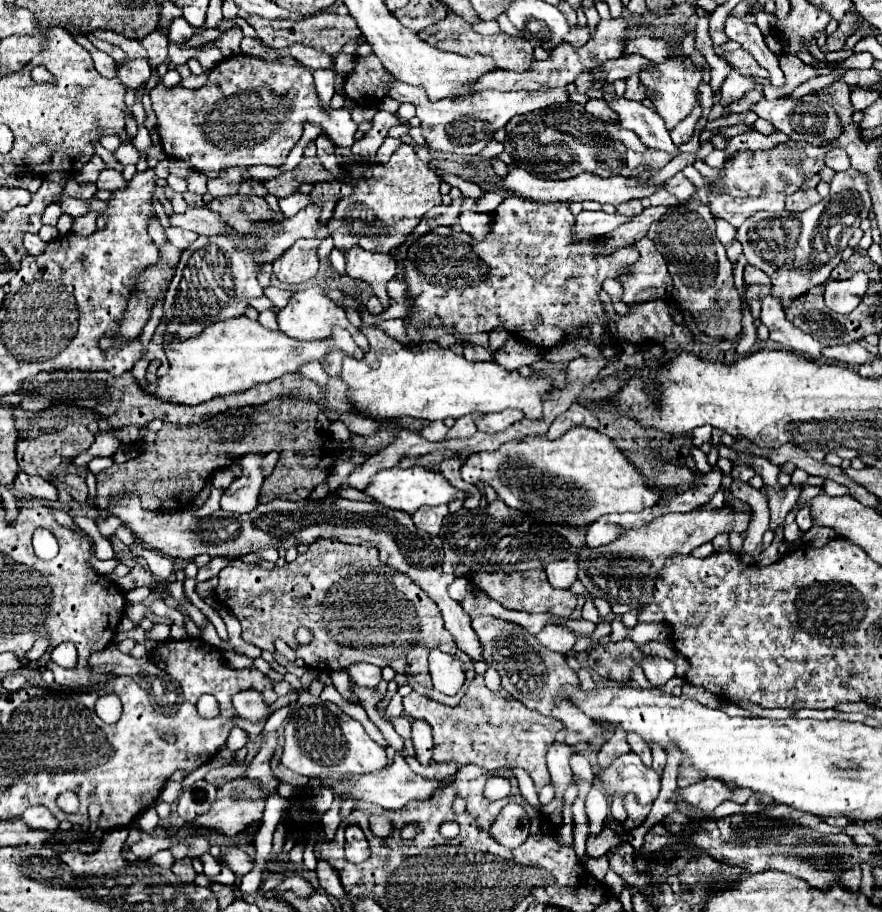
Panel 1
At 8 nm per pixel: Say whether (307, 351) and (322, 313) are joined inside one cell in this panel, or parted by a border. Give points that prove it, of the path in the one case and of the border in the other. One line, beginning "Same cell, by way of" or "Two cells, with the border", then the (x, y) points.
Two cells, with the border (279, 329), (296, 340), (308, 341), (329, 337), (331, 329), (336, 325), (346, 329), (352, 335), (354, 342)

